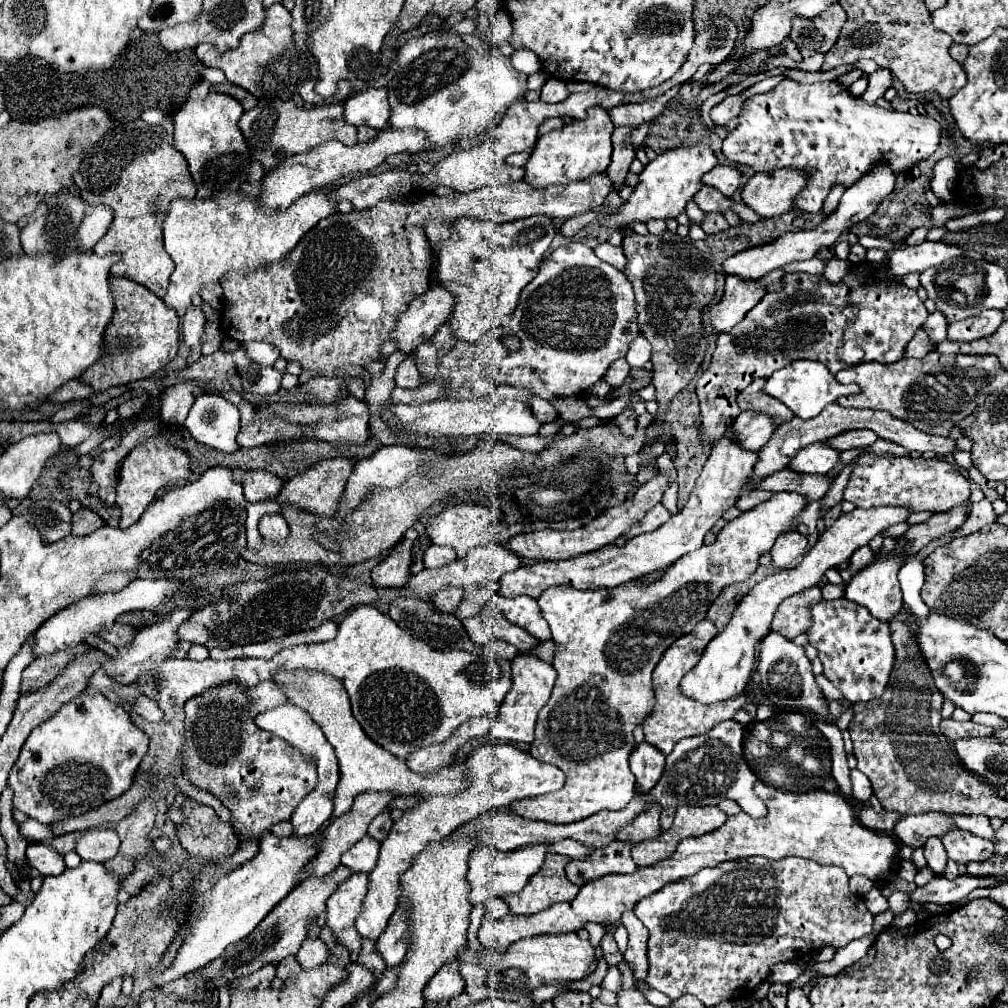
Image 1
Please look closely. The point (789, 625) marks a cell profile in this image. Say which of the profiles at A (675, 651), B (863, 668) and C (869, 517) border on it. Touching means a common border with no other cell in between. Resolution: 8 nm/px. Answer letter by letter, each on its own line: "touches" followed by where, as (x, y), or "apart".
A: apart
B: touches (809, 615)
C: touches (784, 600)

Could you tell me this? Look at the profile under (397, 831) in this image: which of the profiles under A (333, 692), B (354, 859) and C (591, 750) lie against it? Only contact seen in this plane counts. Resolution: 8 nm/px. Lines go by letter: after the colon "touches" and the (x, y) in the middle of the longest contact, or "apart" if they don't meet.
A: touches (455, 791)
B: touches (377, 858)
C: touches (544, 792)

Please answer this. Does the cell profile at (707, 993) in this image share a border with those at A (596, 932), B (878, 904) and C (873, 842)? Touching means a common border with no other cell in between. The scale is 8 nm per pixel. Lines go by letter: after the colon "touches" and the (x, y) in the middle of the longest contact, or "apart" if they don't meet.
A: apart
B: touches (866, 906)
C: touches (747, 857)

